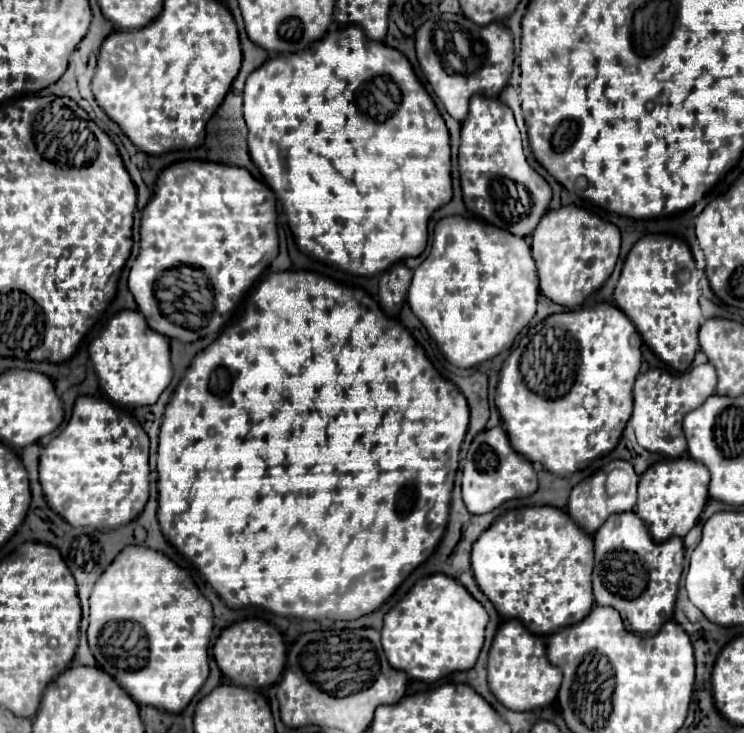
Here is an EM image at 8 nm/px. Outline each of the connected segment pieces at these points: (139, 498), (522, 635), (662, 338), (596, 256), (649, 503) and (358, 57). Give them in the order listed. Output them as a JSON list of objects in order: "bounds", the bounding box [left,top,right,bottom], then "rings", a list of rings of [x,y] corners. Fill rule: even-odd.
[{"bounds":[41,396,149,530],"rings":[[[79,396],[65,430],[43,448],[41,486],[51,510],[71,526],[89,524],[103,530],[129,524],[143,512],[149,498],[149,438],[135,418],[117,412],[111,402],[93,396]]]},{"bounds":[487,620,561,712],"rings":[[[511,620],[503,624],[491,644],[489,664],[487,664],[487,680],[495,698],[515,712],[537,710],[549,706],[559,692],[561,686],[561,670],[547,660],[545,642],[537,634],[531,634],[519,620]]]},{"bounds":[615,235,701,370],"rings":[[[646,235],[635,242],[627,260],[623,264],[619,282],[615,286],[615,304],[633,320],[637,332],[645,344],[669,366],[675,370],[687,370],[693,362],[693,356],[699,348],[697,330],[701,326],[701,308],[699,308],[699,272],[687,242],[666,235]]]},{"bounds":[531,204,621,310],"rings":[[[575,204],[549,210],[531,234],[531,252],[537,262],[541,292],[567,310],[579,308],[583,298],[599,290],[611,276],[619,256],[619,246],[621,234],[615,224],[589,214]]]},{"bounds":[635,458,709,542],"rings":[[[671,458],[649,466],[639,480],[639,500],[635,514],[647,524],[653,540],[663,542],[669,536],[685,536],[697,522],[699,514],[707,504],[709,488],[709,470],[705,464],[693,458]]]},{"bounds":[243,24,453,276],"rings":[[[350,24],[346,28],[343,28],[343,30],[329,32],[325,38],[321,38],[319,42],[315,42],[309,50],[295,52],[295,54],[287,54],[287,56],[286,54],[279,54],[275,58],[267,60],[261,68],[253,70],[253,72],[249,74],[249,80],[245,82],[245,90],[243,90],[243,112],[245,112],[245,122],[247,122],[247,128],[249,128],[247,142],[249,142],[249,154],[251,154],[251,160],[253,160],[253,162],[255,162],[255,166],[259,168],[259,172],[261,172],[263,180],[267,182],[267,186],[269,186],[269,188],[275,192],[275,196],[281,200],[283,210],[285,210],[285,214],[287,214],[287,218],[289,218],[289,228],[291,228],[291,232],[295,234],[295,238],[297,238],[297,244],[299,244],[299,250],[301,250],[301,252],[305,252],[305,250],[307,250],[309,254],[313,254],[313,256],[317,256],[317,258],[321,258],[321,260],[331,260],[331,262],[335,262],[337,266],[341,266],[345,272],[353,272],[353,274],[357,274],[357,276],[373,276],[373,274],[377,274],[377,272],[387,270],[391,264],[395,264],[395,262],[399,262],[399,260],[405,260],[405,258],[409,258],[409,256],[419,256],[419,254],[425,250],[428,240],[427,224],[431,219],[431,214],[433,214],[437,208],[441,208],[443,204],[447,204],[447,202],[451,200],[451,196],[453,196],[453,192],[451,192],[451,144],[449,144],[449,132],[447,132],[445,120],[441,118],[441,114],[439,114],[439,110],[437,110],[435,102],[431,100],[431,96],[427,94],[427,90],[425,90],[425,88],[421,86],[421,82],[417,80],[417,76],[415,76],[415,72],[413,72],[413,68],[411,68],[409,60],[407,60],[401,52],[397,52],[395,48],[389,48],[389,46],[382,42],[367,40],[365,34],[363,34],[363,30],[361,30],[359,26]],[[355,91],[371,92],[371,98],[373,98],[373,100],[369,98],[369,102],[367,102],[367,112],[369,112],[371,116],[379,116],[379,118],[385,118],[385,116],[387,116],[387,120],[385,120],[385,122],[377,122],[377,120],[373,120],[371,116],[365,116],[365,114],[357,108],[357,104],[355,104],[355,100],[353,100]]]}]

